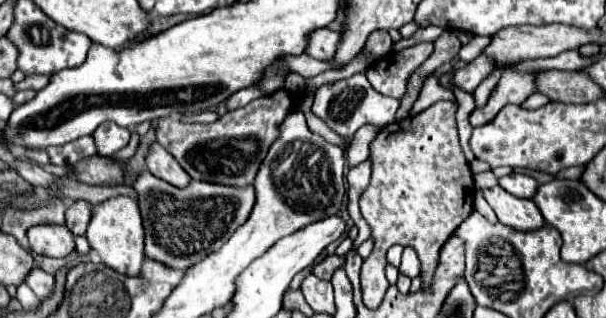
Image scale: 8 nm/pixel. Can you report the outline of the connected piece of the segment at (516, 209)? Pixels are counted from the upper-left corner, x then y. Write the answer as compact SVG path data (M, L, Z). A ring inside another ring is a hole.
M500 185L488 189L480 189L484 199L490 203L500 223L516 229L516 231L534 231L544 227L544 217L532 199L520 199L504 191Z

